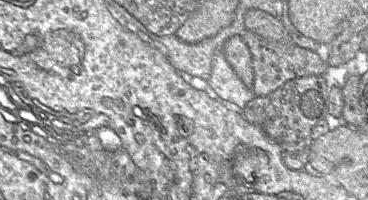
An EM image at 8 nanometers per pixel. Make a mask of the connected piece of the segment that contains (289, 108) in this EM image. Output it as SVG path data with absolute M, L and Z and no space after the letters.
M323 75L297 78L266 96L255 96L246 104L242 115L279 145L283 162L288 168L302 170L308 166L313 143L312 129L328 115L329 90Z

